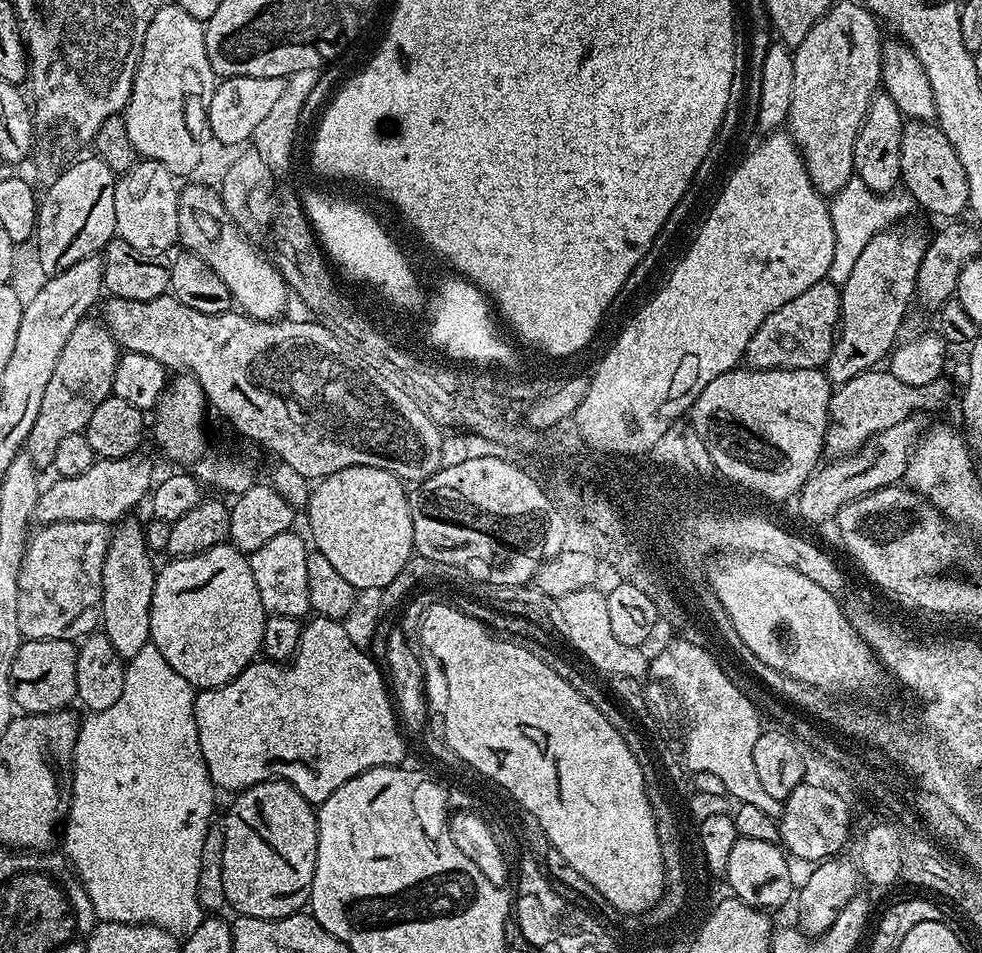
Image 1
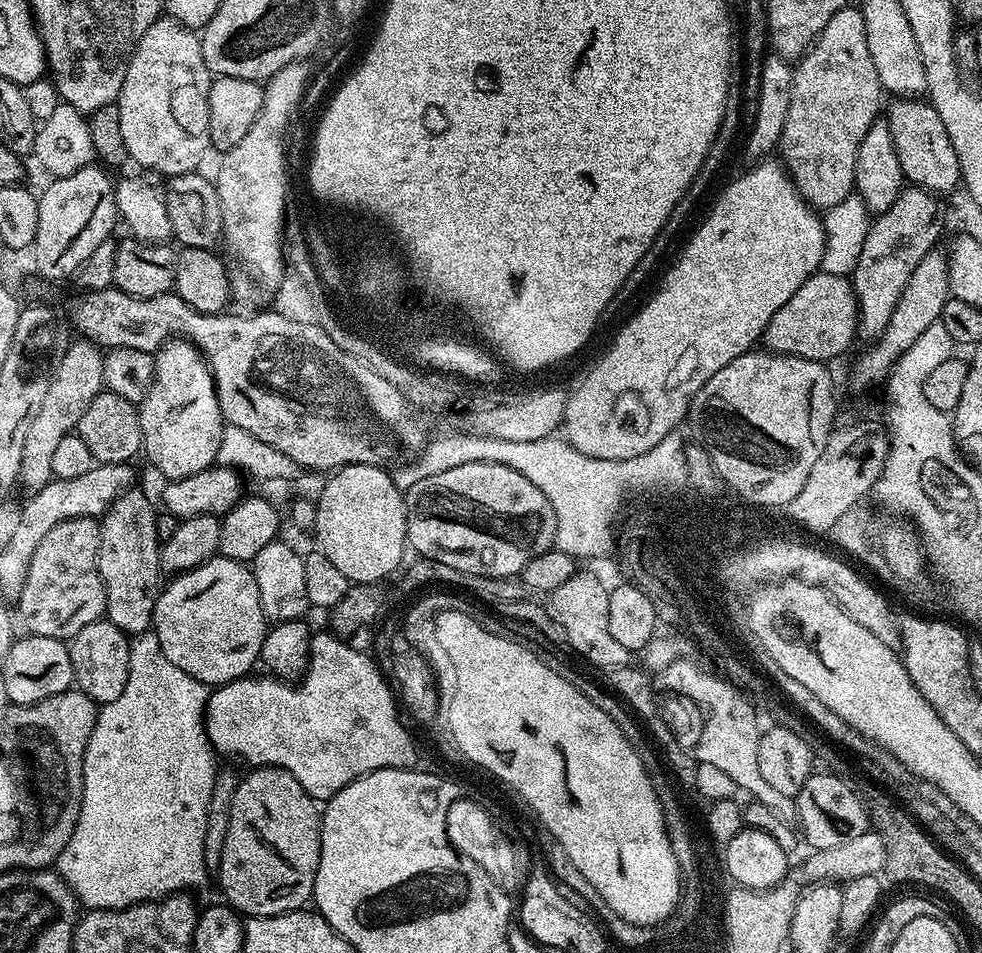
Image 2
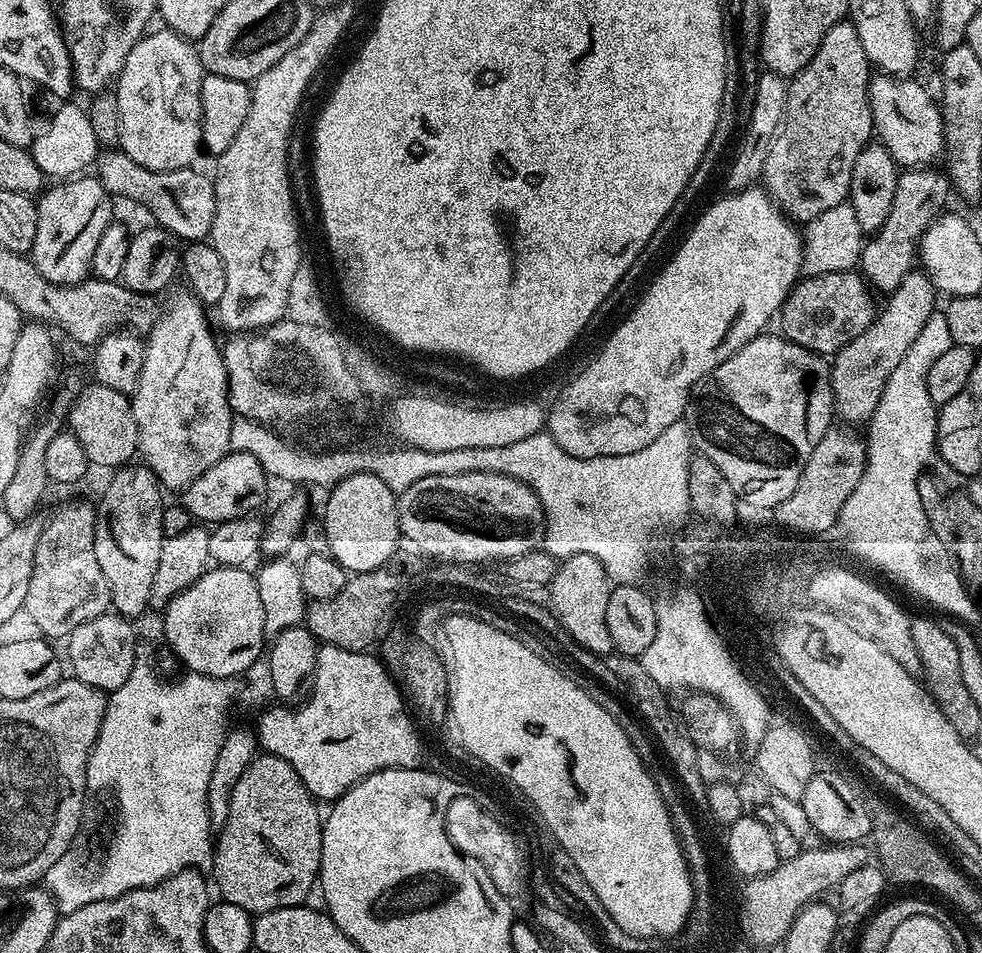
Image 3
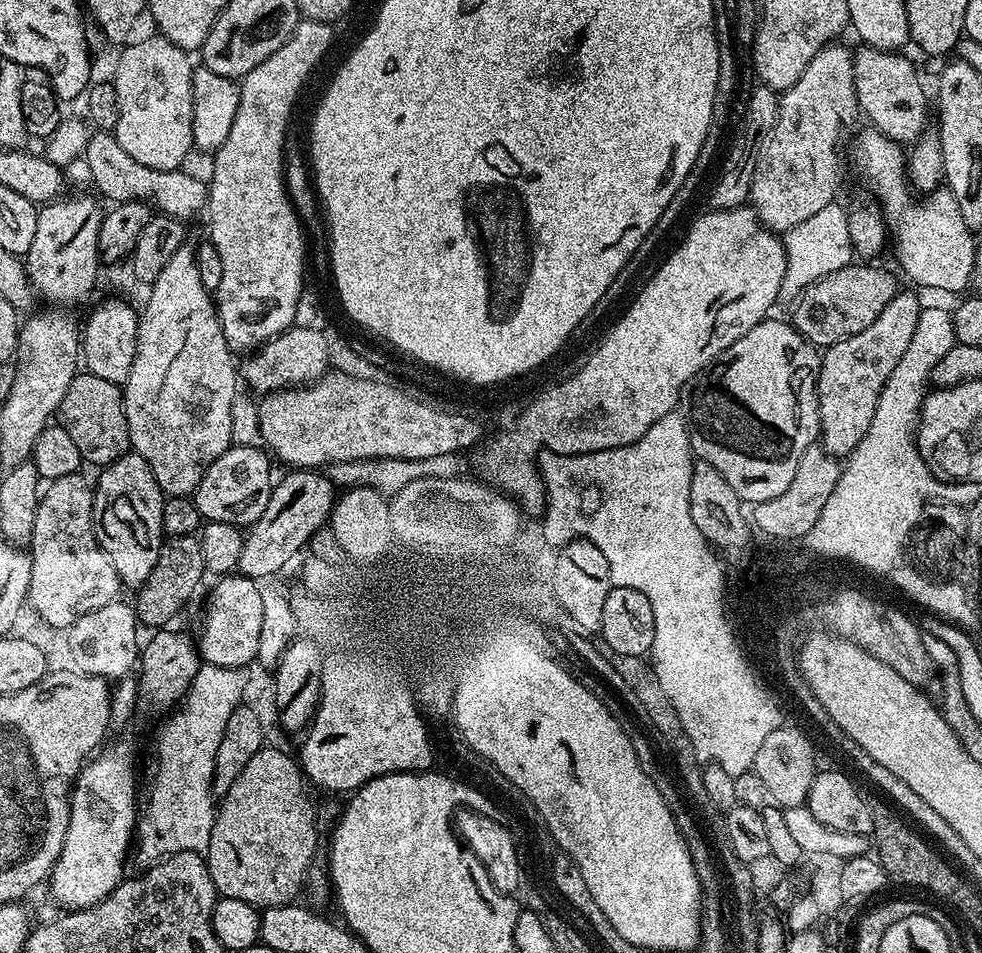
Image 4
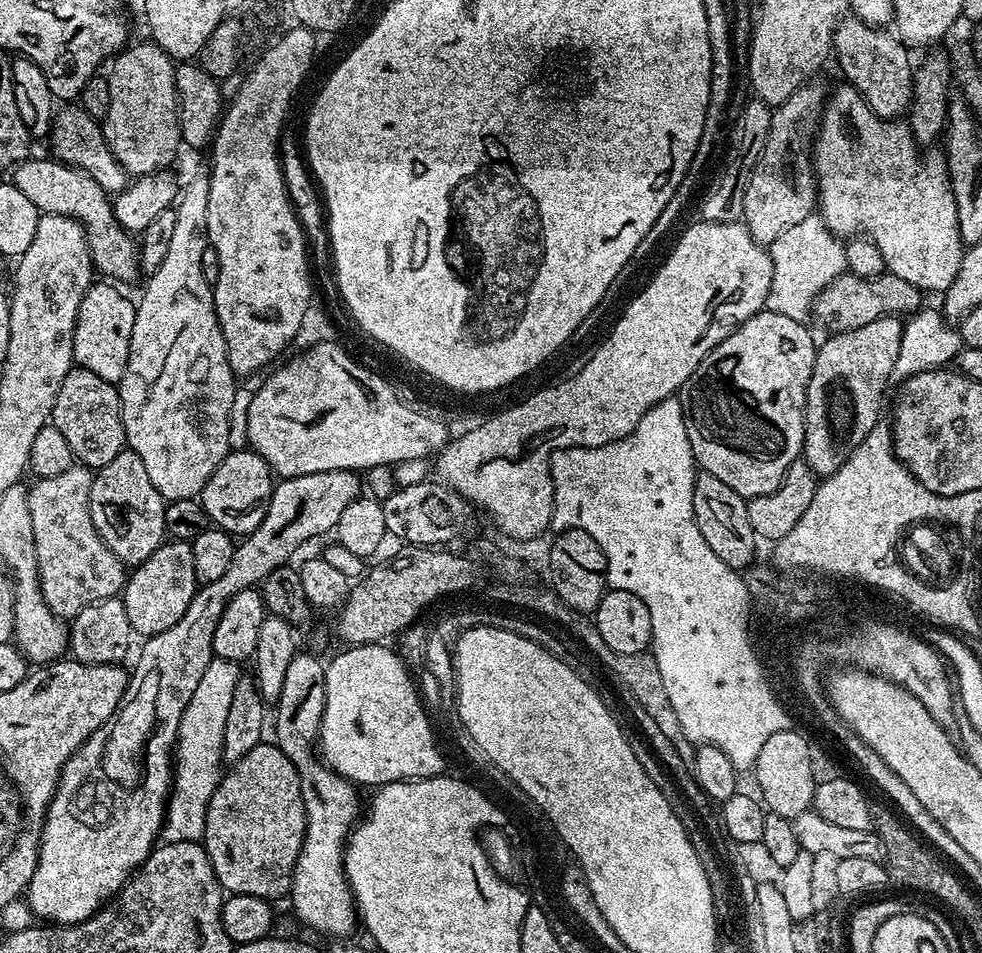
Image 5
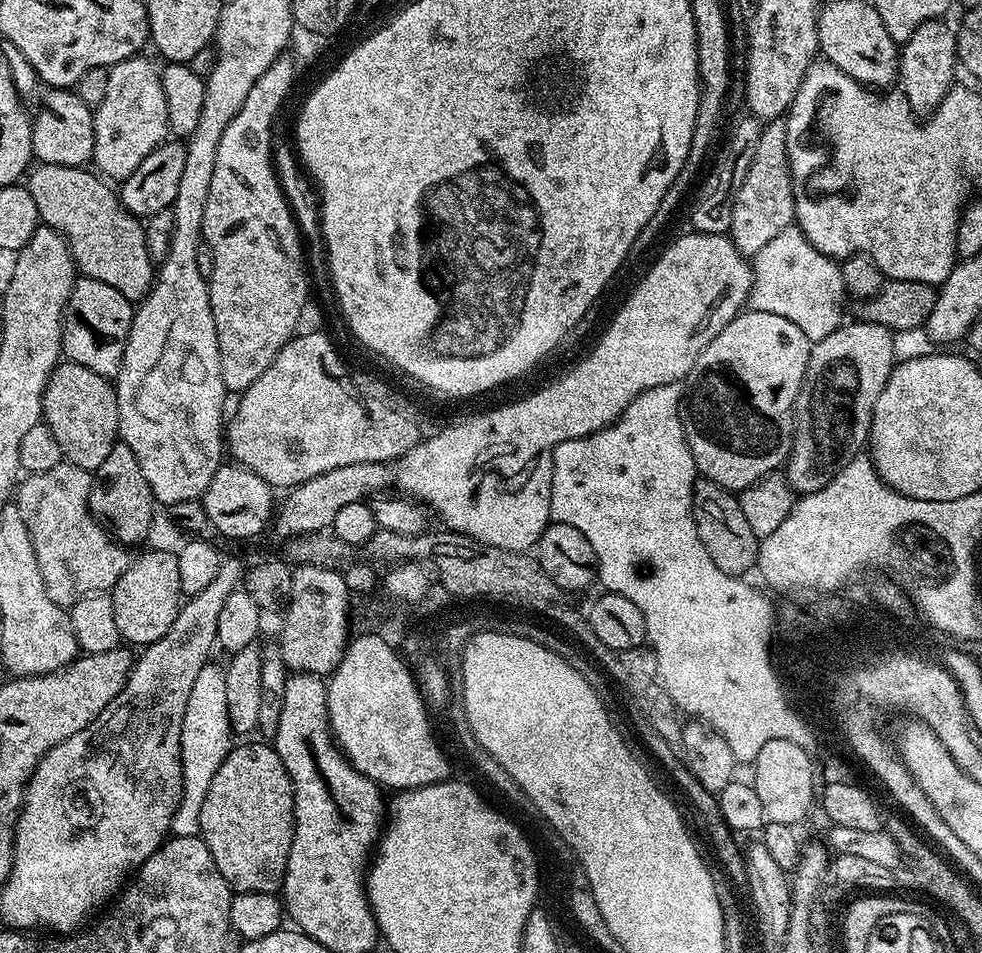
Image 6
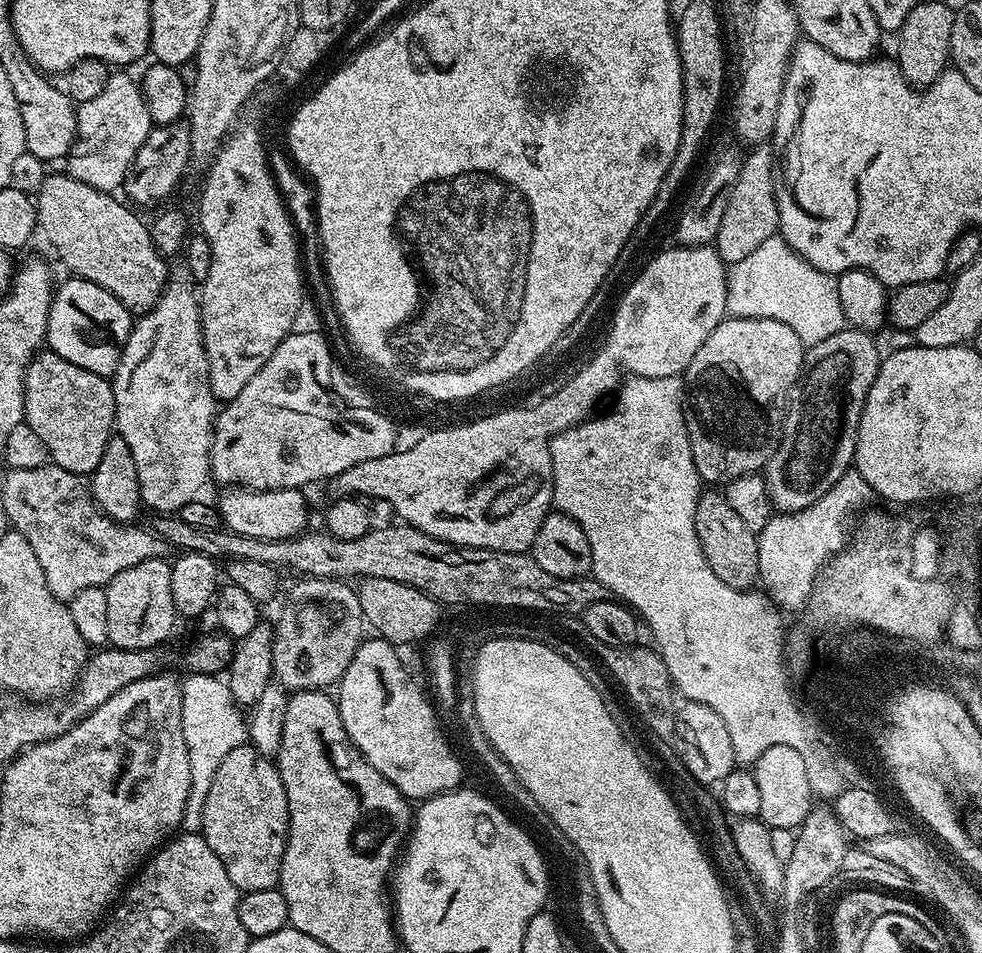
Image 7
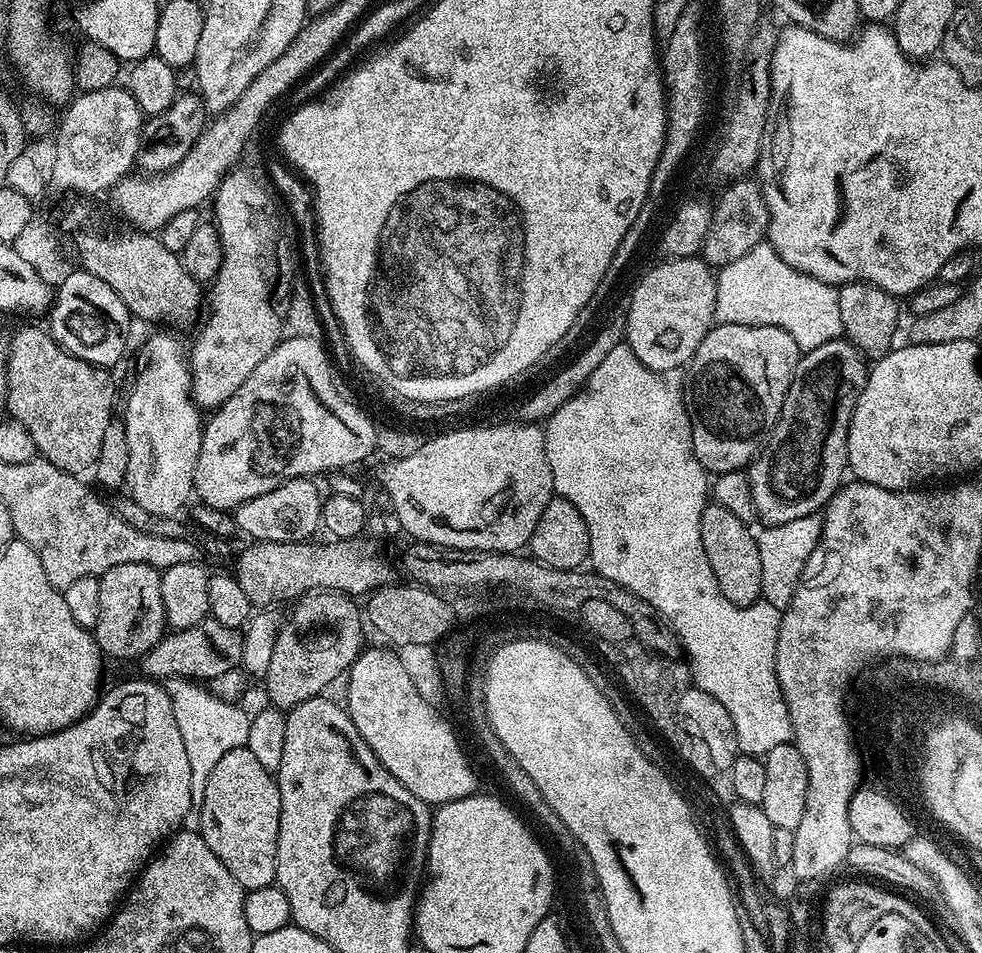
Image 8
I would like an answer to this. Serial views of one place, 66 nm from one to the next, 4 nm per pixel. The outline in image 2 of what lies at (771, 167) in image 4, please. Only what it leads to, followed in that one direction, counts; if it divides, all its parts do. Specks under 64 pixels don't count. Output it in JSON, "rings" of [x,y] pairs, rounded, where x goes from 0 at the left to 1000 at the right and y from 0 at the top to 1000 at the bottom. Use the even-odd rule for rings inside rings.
{"rings":[[[860,6],[857,10],[853,10],[853,15],[849,15],[849,19],[845,19],[845,23],[841,23],[837,36],[833,36],[833,40],[828,44],[827,49],[815,60],[810,68],[807,78],[807,93],[804,94],[804,115],[800,115],[800,132],[796,136],[792,152],[792,164],[798,173],[798,179],[805,185],[809,195],[815,200],[815,207],[828,219],[842,220],[848,218],[853,216],[853,212],[857,212],[857,208],[869,205],[872,195],[870,178],[874,166],[874,153],[878,149],[878,145],[882,145],[882,136],[886,136],[886,132],[893,129],[895,122],[892,121],[895,118],[897,121],[896,101],[898,102],[898,93],[894,86],[894,73],[890,73],[890,64],[886,61],[886,48],[882,48],[882,25],[875,7]]]}

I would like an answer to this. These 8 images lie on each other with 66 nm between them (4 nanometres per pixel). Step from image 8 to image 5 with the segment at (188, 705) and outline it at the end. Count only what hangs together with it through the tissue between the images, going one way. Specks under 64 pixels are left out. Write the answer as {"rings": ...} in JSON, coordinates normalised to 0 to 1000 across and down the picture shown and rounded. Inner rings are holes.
{"rings":[[[225,688],[217,690],[214,699],[210,699],[210,707],[206,707],[206,716],[202,716],[202,724],[198,724],[198,732],[193,732],[193,741],[185,749],[177,786],[175,830],[162,876],[168,886],[207,882],[210,850],[226,813],[226,766],[230,766],[230,748],[234,745],[234,732],[238,732],[238,720],[246,712],[244,701],[241,694]]]}

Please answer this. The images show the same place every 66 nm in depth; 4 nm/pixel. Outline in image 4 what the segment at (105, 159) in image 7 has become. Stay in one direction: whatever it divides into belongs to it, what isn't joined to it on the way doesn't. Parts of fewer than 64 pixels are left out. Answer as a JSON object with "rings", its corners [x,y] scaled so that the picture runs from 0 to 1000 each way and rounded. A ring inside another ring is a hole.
{"rings":[[[154,36],[140,46],[131,45],[126,56],[118,63],[118,81],[116,87],[120,94],[120,128],[116,135],[119,149],[136,166],[136,170],[145,170],[145,174],[153,174],[157,178],[180,179],[183,172],[197,158],[196,125],[198,124],[198,107],[196,106],[196,73],[192,56],[185,54],[177,44],[168,38]]]}

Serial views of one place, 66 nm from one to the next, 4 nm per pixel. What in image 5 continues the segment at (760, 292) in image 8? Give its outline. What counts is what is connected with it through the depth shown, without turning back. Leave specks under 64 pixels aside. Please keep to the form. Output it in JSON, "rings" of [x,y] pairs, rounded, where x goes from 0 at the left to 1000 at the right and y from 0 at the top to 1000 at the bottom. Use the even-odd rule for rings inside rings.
{"rings":[[[828,225],[817,229],[804,241],[792,246],[788,254],[781,257],[786,272],[786,295],[782,310],[781,326],[800,329],[800,334],[809,334],[816,338],[827,332],[827,318],[833,308],[851,290],[858,290],[864,284],[860,253],[844,243],[834,226]]]}

